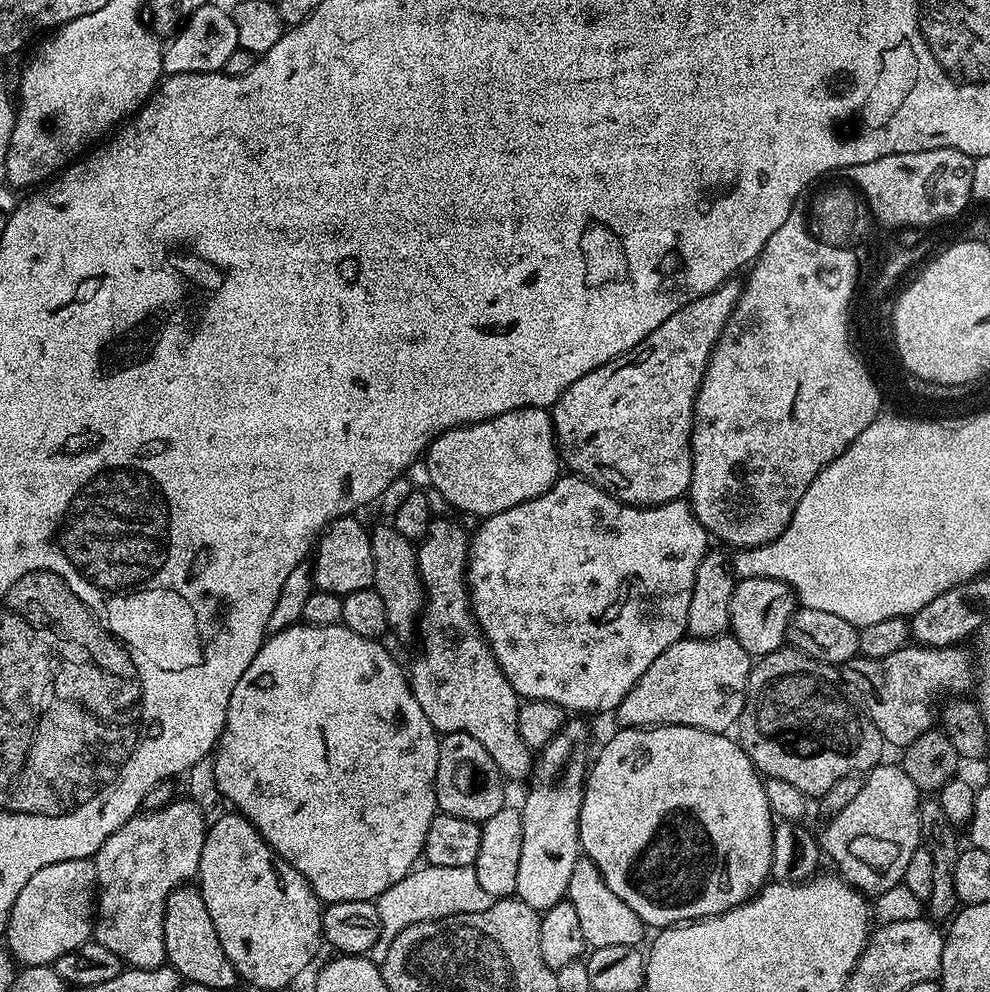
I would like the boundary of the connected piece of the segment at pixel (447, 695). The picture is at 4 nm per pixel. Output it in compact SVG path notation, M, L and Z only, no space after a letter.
M437 519L429 528L427 536L419 541L416 548L416 565L420 571L420 580L424 584L424 611L420 614L418 621L418 636L419 639L424 639L421 642L421 652L412 660L412 669L407 669L406 675L408 685L412 687L414 698L418 702L418 706L422 706L422 714L426 714L426 718L430 722L430 726L436 729L437 733L447 734L449 732L465 732L470 734L470 738L474 738L474 742L482 742L482 746L486 750L486 754L490 754L490 758L494 758L494 762L498 766L501 776L509 781L520 780L529 775L534 767L534 756L529 748L522 742L522 738L518 734L518 710L521 706L521 701L518 699L516 691L510 686L510 682L504 676L504 671L498 666L496 655L490 650L487 640L484 639L479 626L476 625L476 616L472 613L472 602L468 599L468 546L470 543L469 529L464 529L462 525L455 524L452 520Z

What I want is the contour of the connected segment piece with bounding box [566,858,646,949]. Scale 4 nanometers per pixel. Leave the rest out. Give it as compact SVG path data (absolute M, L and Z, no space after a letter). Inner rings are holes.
M581 858L574 862L574 874L570 874L570 886L566 899L574 906L578 914L578 923L582 925L582 938L589 949L602 946L626 946L627 944L639 945L640 939L646 933L646 925L640 921L638 914L606 886L602 874L594 866L594 862Z

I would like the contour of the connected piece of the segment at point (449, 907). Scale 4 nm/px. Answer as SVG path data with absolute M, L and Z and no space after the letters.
M417 866L402 878L402 882L394 882L390 891L385 892L382 897L382 904L385 909L392 908L392 929L393 933L406 930L406 926L414 926L414 922L426 922L446 918L454 914L478 914L478 910L490 910L494 897L486 894L486 889L478 883L478 874L475 867L466 866Z

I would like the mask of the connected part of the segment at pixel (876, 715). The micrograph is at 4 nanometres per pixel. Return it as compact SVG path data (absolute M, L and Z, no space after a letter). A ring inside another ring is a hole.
M905 646L902 650L894 650L894 654L886 654L886 658L866 658L858 654L852 660L839 665L839 669L845 685L860 695L859 703L882 734L885 745L892 747L893 744L897 750L907 748L910 742L914 742L914 738L933 731L935 724L932 723L935 720L937 723L938 720L938 705L945 697L949 694L968 694L974 688L974 656L969 649L967 652L964 646L951 648Z

